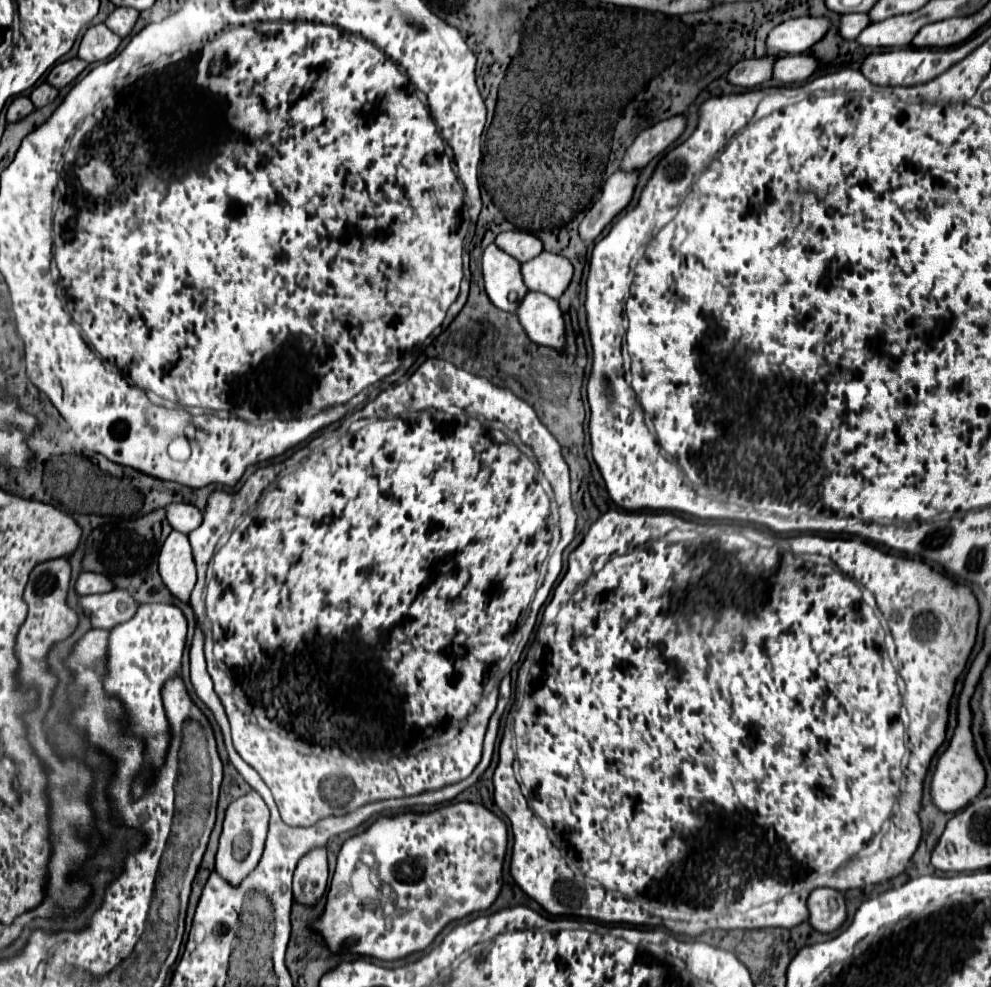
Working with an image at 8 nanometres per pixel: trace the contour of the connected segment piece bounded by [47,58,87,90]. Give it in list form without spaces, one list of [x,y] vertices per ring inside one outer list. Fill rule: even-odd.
[[[71,58],[67,62],[61,62],[57,66],[53,66],[53,70],[47,76],[47,82],[55,88],[65,88],[67,84],[71,84],[83,70],[87,68],[87,62],[81,58]]]

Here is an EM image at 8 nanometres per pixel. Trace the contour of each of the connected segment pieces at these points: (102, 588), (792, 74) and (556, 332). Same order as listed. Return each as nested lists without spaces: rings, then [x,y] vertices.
[[[81,572],[77,582],[75,582],[75,592],[77,594],[101,594],[113,590],[113,584],[103,576],[103,574],[93,574],[93,572]]]
[[[795,54],[795,56],[781,56],[773,64],[773,78],[783,84],[805,82],[817,68],[817,60],[809,54]]]
[[[527,292],[523,302],[519,302],[515,314],[531,342],[563,350],[565,324],[557,300],[547,298],[539,292]]]

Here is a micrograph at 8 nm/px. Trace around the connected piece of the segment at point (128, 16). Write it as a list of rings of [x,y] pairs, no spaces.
[[[115,8],[115,10],[109,14],[109,18],[105,20],[105,24],[107,24],[119,38],[125,38],[125,36],[133,30],[133,26],[135,26],[135,22],[137,22],[137,16],[139,16],[139,12],[137,12],[135,8]]]

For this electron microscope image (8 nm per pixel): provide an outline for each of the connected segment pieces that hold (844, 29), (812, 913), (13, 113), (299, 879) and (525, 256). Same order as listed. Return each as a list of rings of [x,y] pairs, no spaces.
[[[843,14],[839,20],[839,36],[845,40],[855,40],[857,34],[869,24],[867,14]]]
[[[817,888],[807,898],[809,910],[809,924],[819,932],[833,932],[837,930],[845,918],[847,908],[843,904],[843,894],[833,888]]]
[[[17,96],[7,108],[7,122],[17,122],[17,120],[25,118],[27,114],[31,114],[33,110],[35,110],[35,106],[31,104],[31,100],[27,96]]]
[[[325,848],[311,850],[311,854],[303,856],[293,876],[293,900],[307,908],[317,906],[327,888],[327,872]]]
[[[509,230],[509,232],[497,234],[495,244],[499,248],[503,248],[507,254],[511,254],[521,264],[543,252],[541,240],[535,238],[533,234],[521,232],[521,230]]]

